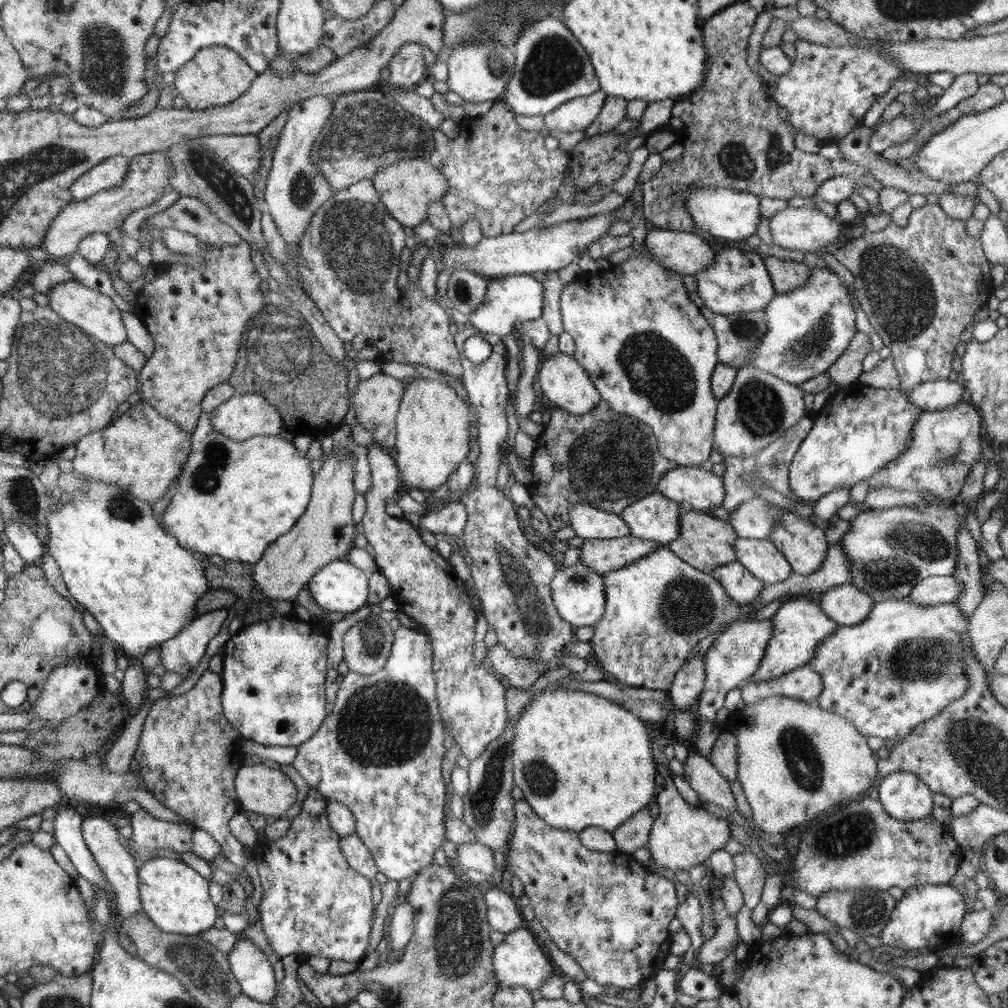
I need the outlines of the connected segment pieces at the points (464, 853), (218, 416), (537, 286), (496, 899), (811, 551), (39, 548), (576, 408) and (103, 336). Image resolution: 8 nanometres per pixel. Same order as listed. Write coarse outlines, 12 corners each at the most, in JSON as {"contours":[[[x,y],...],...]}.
{"contours":[[[481,843],[458,846],[459,864],[498,878],[493,851]],[[260,393],[235,394],[210,411],[219,434],[239,442],[276,436],[278,409]],[[530,274],[489,278],[468,317],[500,338],[542,317],[544,285]],[[497,886],[484,894],[491,928],[522,927],[518,900]],[[787,511],[770,534],[799,576],[828,552],[824,531]],[[4,522],[9,543],[27,564],[39,564],[44,543],[28,526]],[[573,355],[542,361],[535,385],[556,408],[588,414],[600,393]],[[77,280],[46,296],[59,318],[110,347],[128,341],[110,296]]]}

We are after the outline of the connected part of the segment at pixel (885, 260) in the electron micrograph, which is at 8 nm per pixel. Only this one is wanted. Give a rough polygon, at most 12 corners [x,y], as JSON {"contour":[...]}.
{"contour":[[938,204],[831,250],[900,390],[947,379],[995,286]]}

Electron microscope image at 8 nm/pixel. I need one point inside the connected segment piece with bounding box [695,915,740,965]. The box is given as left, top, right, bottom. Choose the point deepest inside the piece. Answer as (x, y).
(714, 950)

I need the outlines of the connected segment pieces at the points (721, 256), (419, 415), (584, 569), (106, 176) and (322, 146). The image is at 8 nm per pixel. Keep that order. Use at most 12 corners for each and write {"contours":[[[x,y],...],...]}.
{"contours":[[[716,251],[694,277],[722,316],[763,310],[777,293],[762,255]],[[408,380],[400,475],[433,493],[467,460],[474,424],[446,384]],[[558,568],[552,602],[573,627],[606,612],[605,574]],[[128,157],[107,158],[74,180],[70,193],[86,200],[120,186]],[[389,94],[335,98],[312,146],[334,192],[434,152]]]}

